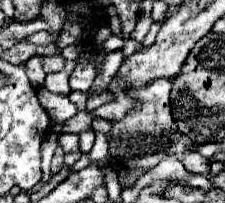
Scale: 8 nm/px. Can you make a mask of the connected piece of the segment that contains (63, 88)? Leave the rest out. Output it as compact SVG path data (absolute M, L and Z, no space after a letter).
M78 59L74 61L66 61L64 69L58 71L58 73L48 73L46 75L46 81L44 81L44 87L52 93L62 93L62 95L68 95L70 93L70 85L68 85L68 77L72 73L72 69L76 67Z

